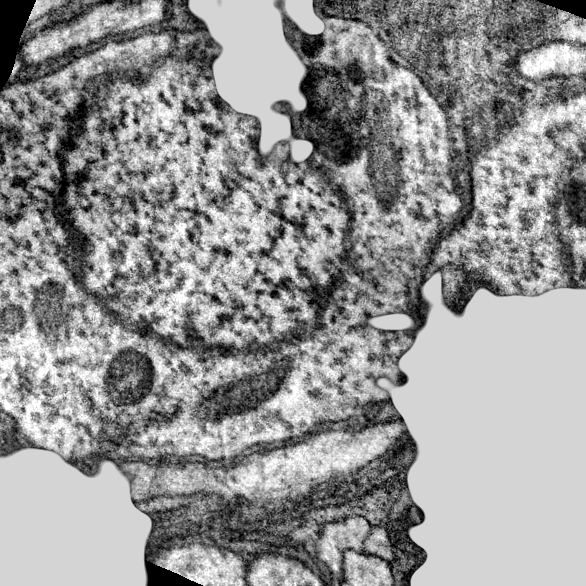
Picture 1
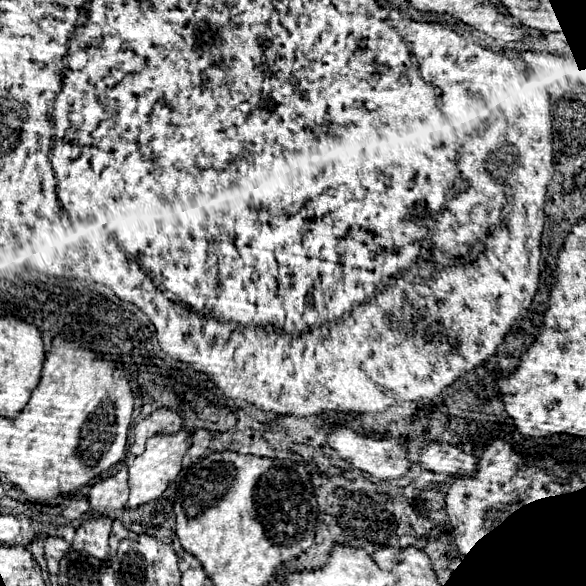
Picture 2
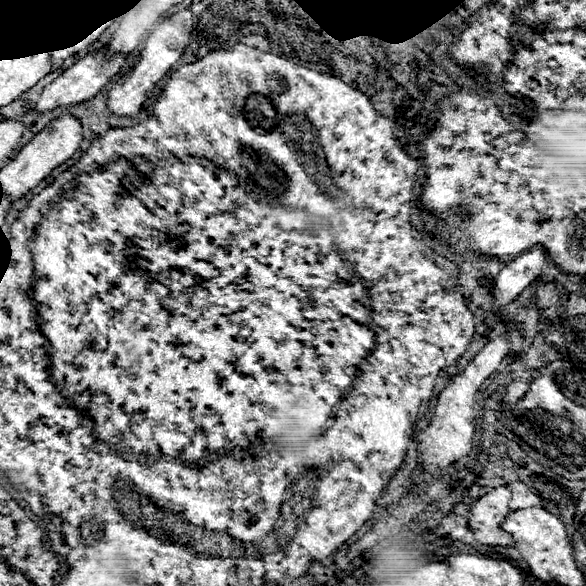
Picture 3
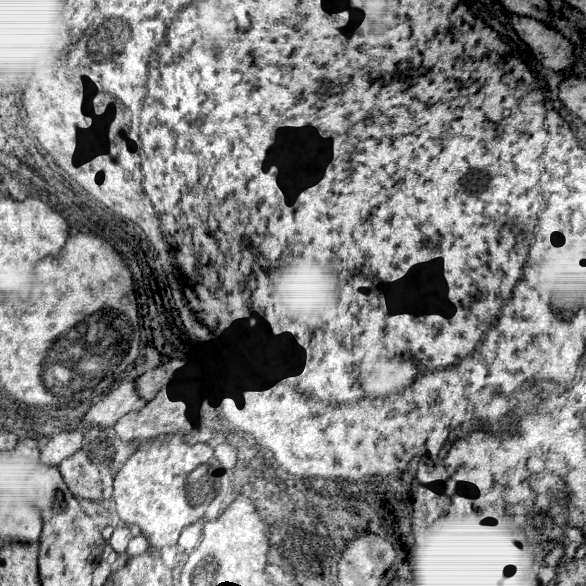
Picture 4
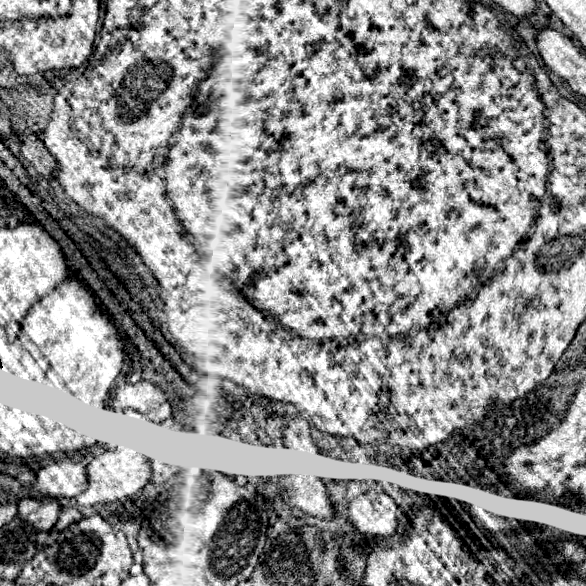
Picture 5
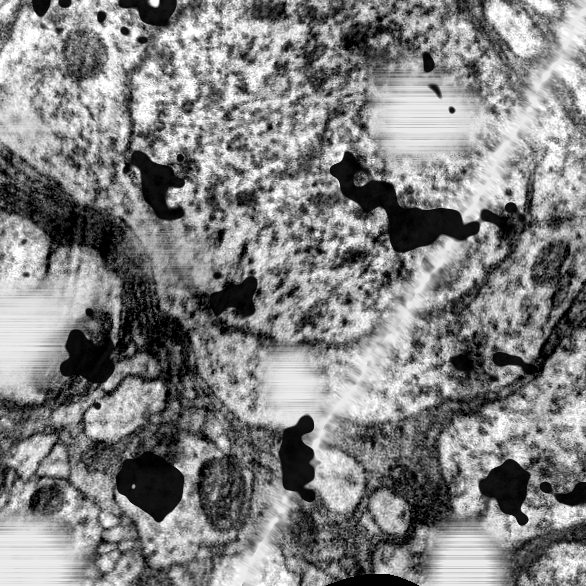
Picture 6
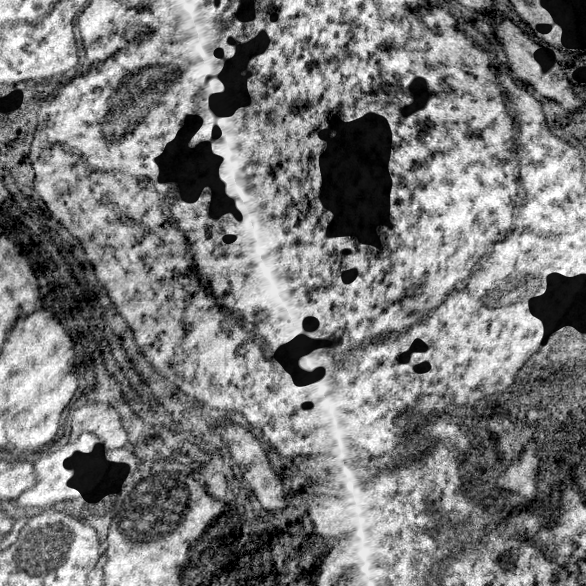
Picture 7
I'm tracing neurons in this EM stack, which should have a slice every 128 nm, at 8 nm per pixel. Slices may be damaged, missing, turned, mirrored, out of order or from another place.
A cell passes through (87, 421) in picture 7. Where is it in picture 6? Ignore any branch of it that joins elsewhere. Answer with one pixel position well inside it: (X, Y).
(144, 365)

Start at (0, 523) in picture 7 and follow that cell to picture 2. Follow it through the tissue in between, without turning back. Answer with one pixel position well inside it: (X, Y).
(92, 536)

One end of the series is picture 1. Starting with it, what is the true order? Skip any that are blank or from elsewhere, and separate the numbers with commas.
1, 3, 7, 5, 2, 6, 4

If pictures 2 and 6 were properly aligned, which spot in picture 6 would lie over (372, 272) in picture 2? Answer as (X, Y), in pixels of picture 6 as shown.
(383, 310)

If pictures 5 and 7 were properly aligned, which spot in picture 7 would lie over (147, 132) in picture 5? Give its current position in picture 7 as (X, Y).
(133, 136)

